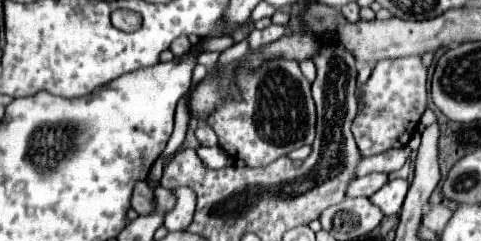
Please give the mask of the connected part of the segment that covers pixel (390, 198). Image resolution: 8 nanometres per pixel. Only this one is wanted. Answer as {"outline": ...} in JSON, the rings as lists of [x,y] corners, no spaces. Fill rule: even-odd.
{"outline":[[[394,179],[394,181],[388,181],[388,185],[384,185],[380,191],[376,191],[370,199],[374,205],[378,205],[382,209],[384,215],[396,215],[396,213],[400,213],[406,191],[408,191],[408,181]]]}

